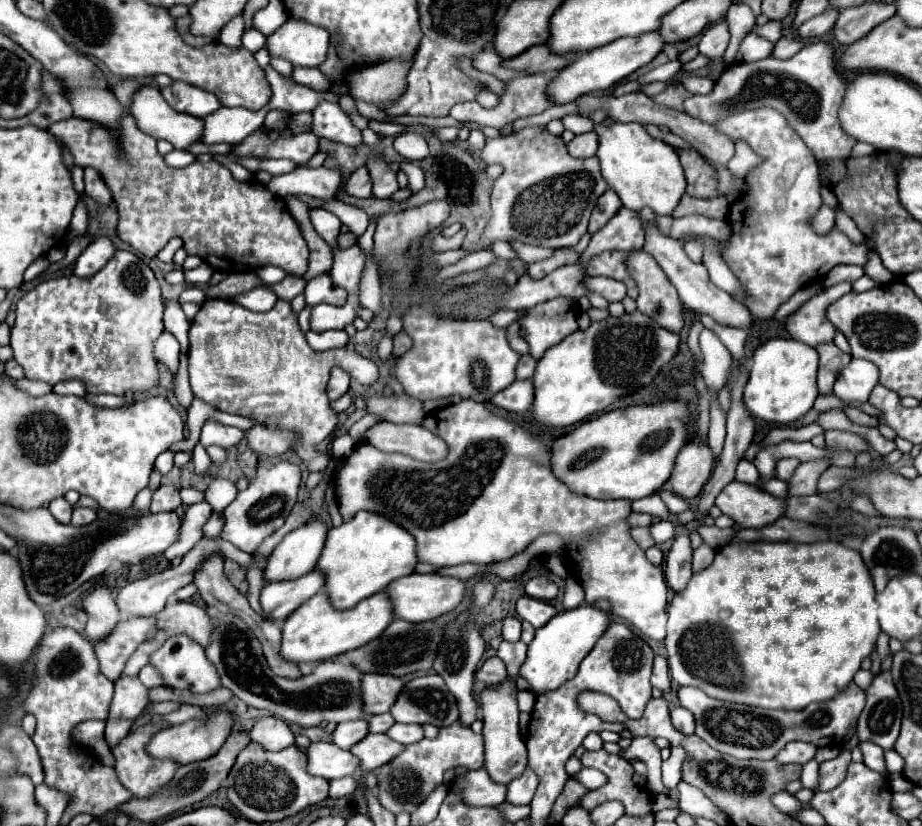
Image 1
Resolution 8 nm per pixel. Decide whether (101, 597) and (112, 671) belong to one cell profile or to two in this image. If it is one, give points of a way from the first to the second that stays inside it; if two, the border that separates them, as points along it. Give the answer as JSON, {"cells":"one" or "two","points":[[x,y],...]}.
{"cells":"two","points":[[93,645],[96,642],[99,642],[101,639],[105,639],[107,635],[110,635],[111,631],[114,631],[115,627],[121,622],[122,618]]}

